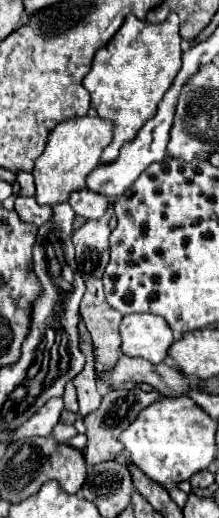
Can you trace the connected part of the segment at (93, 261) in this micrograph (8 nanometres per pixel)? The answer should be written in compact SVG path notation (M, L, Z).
M114 203L108 205L108 213L96 221L86 221L78 231L74 231L72 241L76 247L78 273L82 277L102 277L110 259L110 227L108 221L114 217Z

